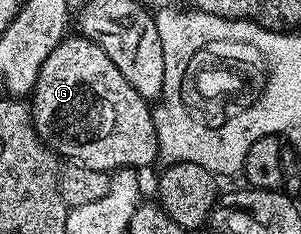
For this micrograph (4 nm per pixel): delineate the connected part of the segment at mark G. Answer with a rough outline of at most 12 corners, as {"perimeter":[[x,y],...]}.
{"perimeter":[[65,37],[30,95],[53,154],[157,161],[149,103],[98,44]]}

